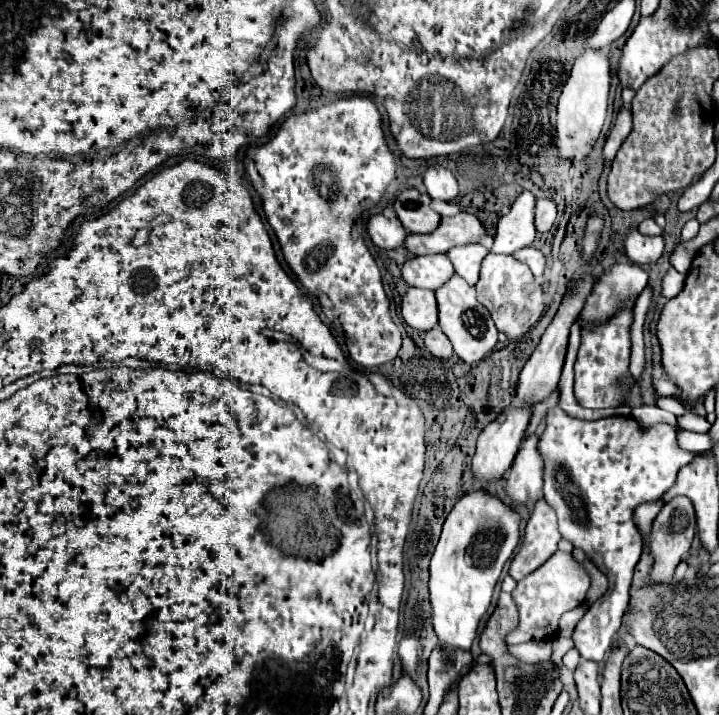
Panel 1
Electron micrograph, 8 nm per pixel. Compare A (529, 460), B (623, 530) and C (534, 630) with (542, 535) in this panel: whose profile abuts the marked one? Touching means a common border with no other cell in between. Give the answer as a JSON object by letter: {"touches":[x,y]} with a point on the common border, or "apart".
{"A":{"touches":[536,502]},"B":{"touches":[555,514]},"C":{"touches":[538,567]}}

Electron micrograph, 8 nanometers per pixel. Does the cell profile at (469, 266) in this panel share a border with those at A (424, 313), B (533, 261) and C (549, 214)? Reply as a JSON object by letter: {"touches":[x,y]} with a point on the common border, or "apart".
{"A":"apart","B":"apart","C":"apart"}

